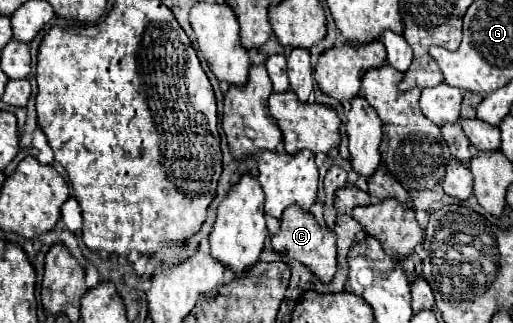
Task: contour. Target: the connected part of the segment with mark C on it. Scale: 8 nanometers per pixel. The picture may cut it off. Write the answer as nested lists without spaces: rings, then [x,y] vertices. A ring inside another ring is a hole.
[[[290,205],[280,219],[280,231],[276,235],[272,235],[272,247],[276,251],[284,251],[290,257],[298,259],[300,263],[308,265],[310,271],[322,279],[322,281],[330,281],[334,277],[336,271],[336,235],[328,225],[320,225],[312,213],[304,211],[298,205]]]

